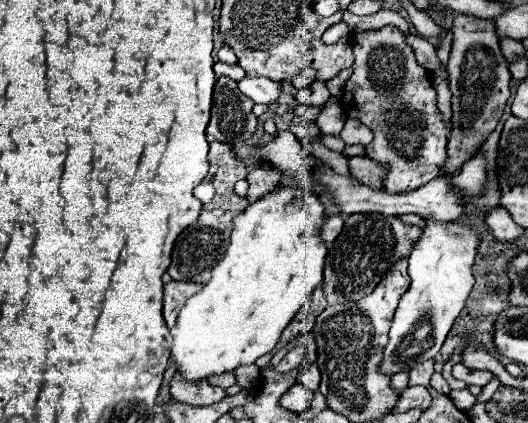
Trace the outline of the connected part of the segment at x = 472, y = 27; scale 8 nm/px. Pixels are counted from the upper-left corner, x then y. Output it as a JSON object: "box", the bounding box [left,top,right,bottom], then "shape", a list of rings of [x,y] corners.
{"box":[443,16,511,174],"shape":[[[457,16],[453,20],[453,46],[447,62],[449,88],[453,92],[453,120],[447,144],[447,164],[443,172],[455,174],[463,162],[477,154],[487,136],[495,130],[503,108],[511,96],[509,62],[503,56],[497,40],[495,22],[475,20],[473,16]]]}

